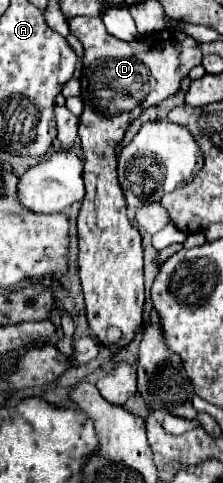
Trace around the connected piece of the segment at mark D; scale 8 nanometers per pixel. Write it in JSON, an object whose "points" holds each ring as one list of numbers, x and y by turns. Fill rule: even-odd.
{"points":[[73,16,67,18,69,32,79,38,83,44,83,60,95,60,91,66,85,66,81,70,81,100,83,100,83,114,79,120,79,138,85,152,85,168,83,168,83,182,85,182,85,198,81,204,81,212,77,218,79,228,79,276,83,284,83,296,87,306,87,322,99,342,113,354,127,348,131,340,137,334,137,328,143,326,143,248,141,248,141,236,135,226,129,224,125,216,125,196,121,192,121,186,117,182,117,160,115,160,115,146,123,138,129,124,139,116,139,108,145,110,145,106,155,106,163,102,165,98,173,96,179,90,181,80,189,74,193,66,201,62,201,50,199,44,183,34,177,28,161,30,153,34,137,36,131,42,117,40,107,34,105,24,99,16],[109,326,121,328,123,336,117,346,111,346,105,340,105,332]]}

